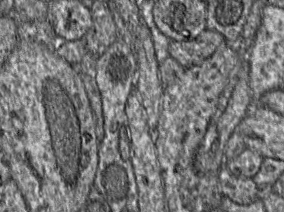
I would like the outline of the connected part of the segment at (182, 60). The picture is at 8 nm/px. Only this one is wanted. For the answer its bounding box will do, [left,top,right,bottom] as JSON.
[168,28,227,68]

